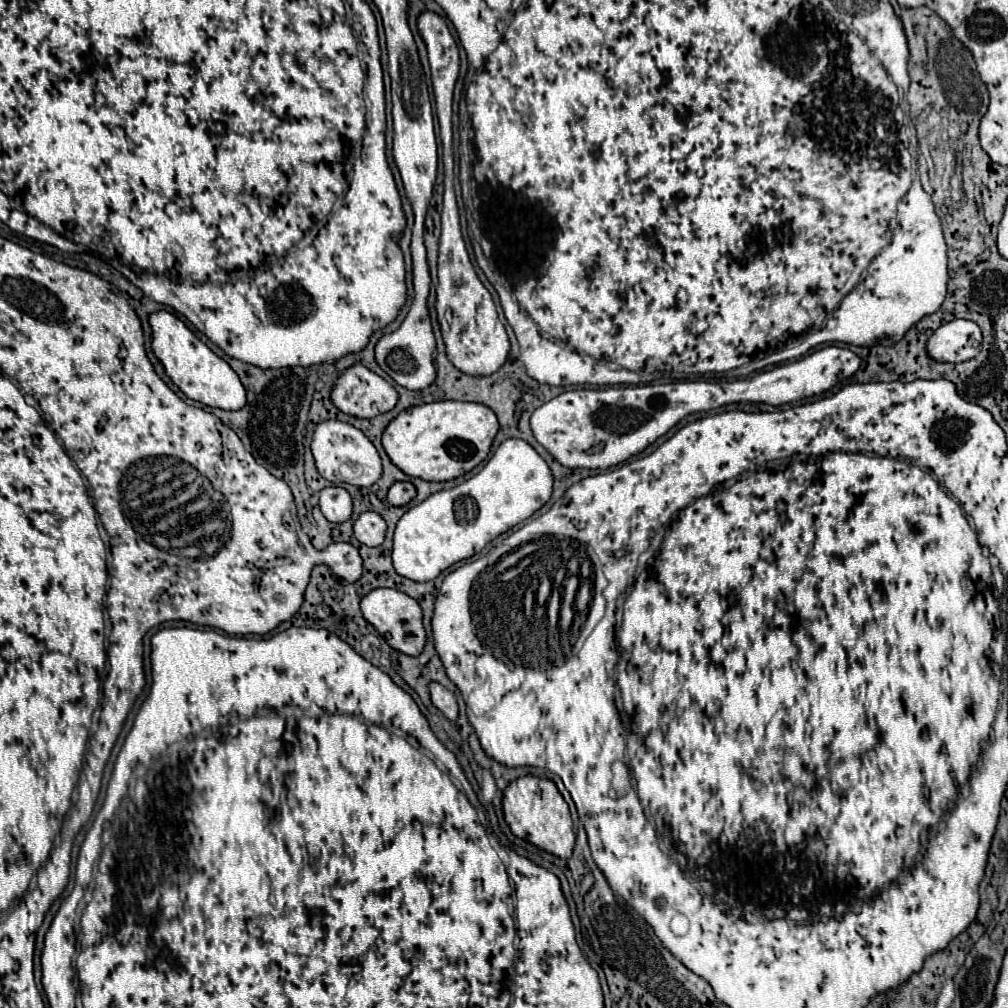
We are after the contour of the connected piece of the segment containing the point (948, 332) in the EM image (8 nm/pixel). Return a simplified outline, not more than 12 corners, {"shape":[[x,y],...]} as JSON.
{"shape":[[972,320],[942,324],[926,352],[936,362],[974,358],[982,332]]}

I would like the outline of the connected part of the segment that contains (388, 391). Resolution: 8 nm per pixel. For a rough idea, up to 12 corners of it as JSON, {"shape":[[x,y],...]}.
{"shape":[[366,366],[336,378],[330,402],[344,414],[374,418],[398,392]]}

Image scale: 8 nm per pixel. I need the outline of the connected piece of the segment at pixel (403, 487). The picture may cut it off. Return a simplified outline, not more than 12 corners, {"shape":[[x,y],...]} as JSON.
{"shape":[[410,482],[390,486],[386,500],[390,506],[404,506],[416,488]]}

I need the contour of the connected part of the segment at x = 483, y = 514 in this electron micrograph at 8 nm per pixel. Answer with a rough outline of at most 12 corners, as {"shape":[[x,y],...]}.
{"shape":[[520,438],[396,524],[414,582],[540,510],[552,472]]}

